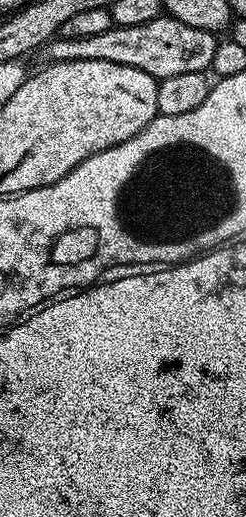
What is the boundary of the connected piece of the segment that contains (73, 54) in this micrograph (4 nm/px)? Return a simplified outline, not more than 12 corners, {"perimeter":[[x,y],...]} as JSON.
{"perimeter":[[169,16],[49,43],[159,80],[210,70],[219,39]]}

